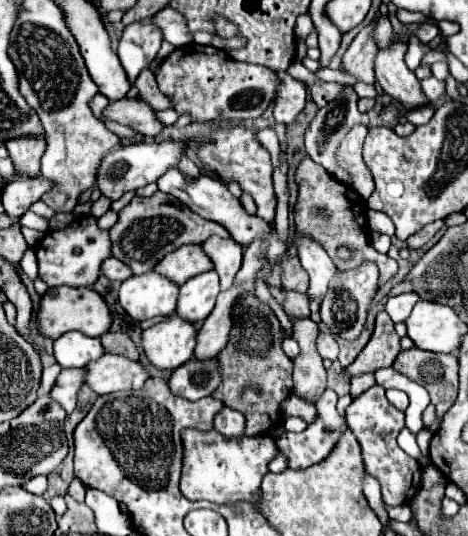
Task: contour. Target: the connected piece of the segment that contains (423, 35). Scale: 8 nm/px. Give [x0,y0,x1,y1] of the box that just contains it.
[415,24,439,42]

